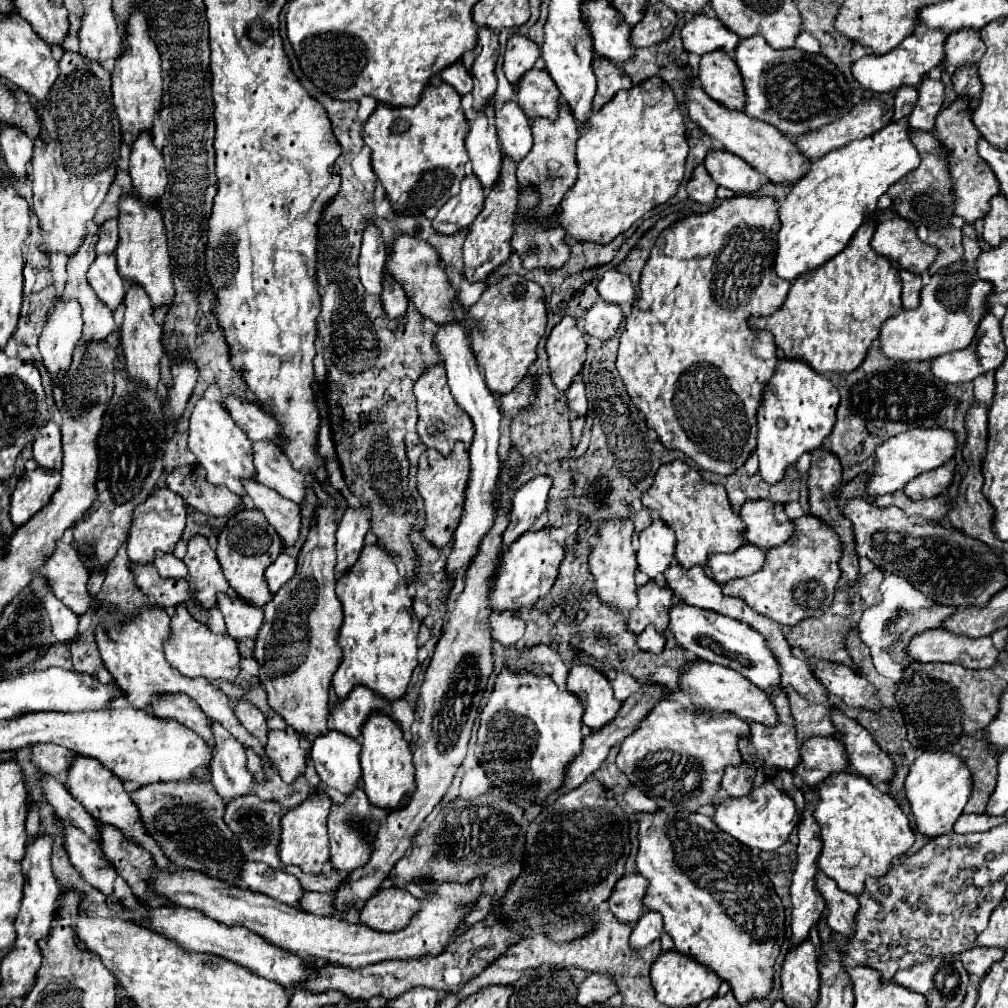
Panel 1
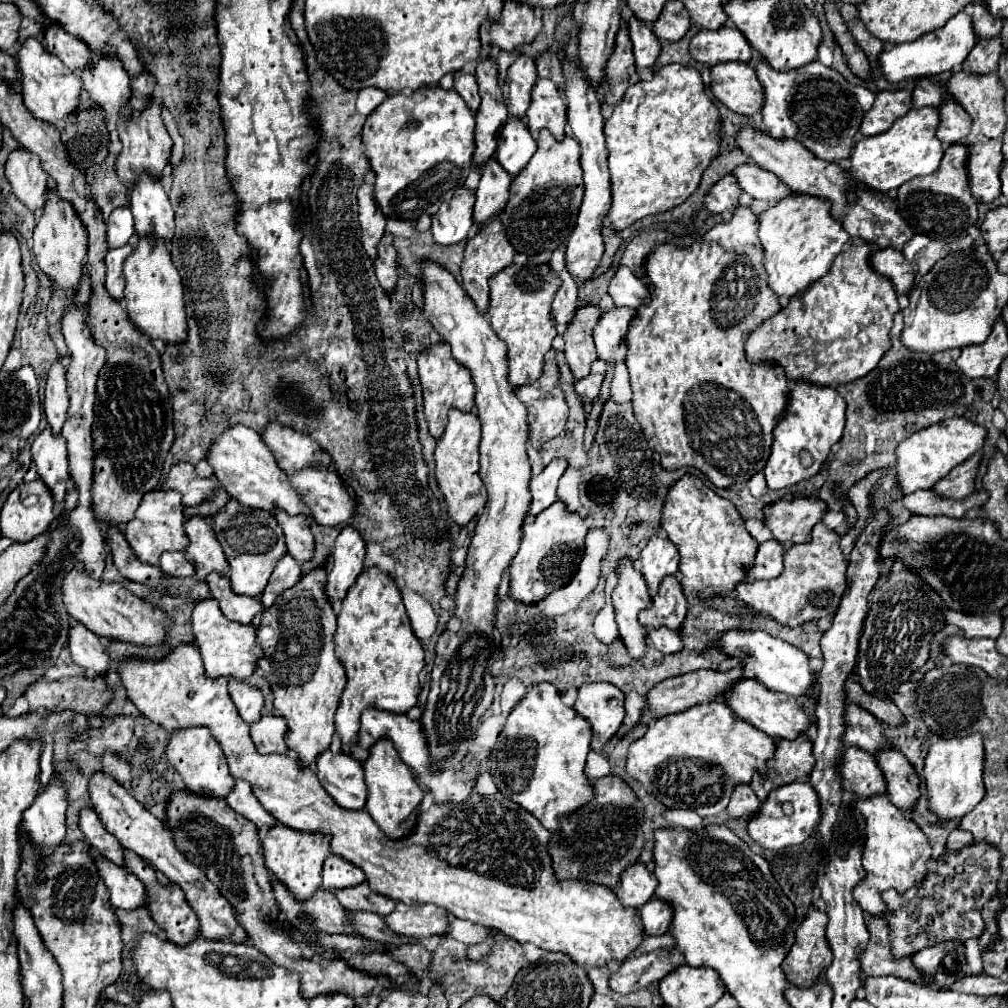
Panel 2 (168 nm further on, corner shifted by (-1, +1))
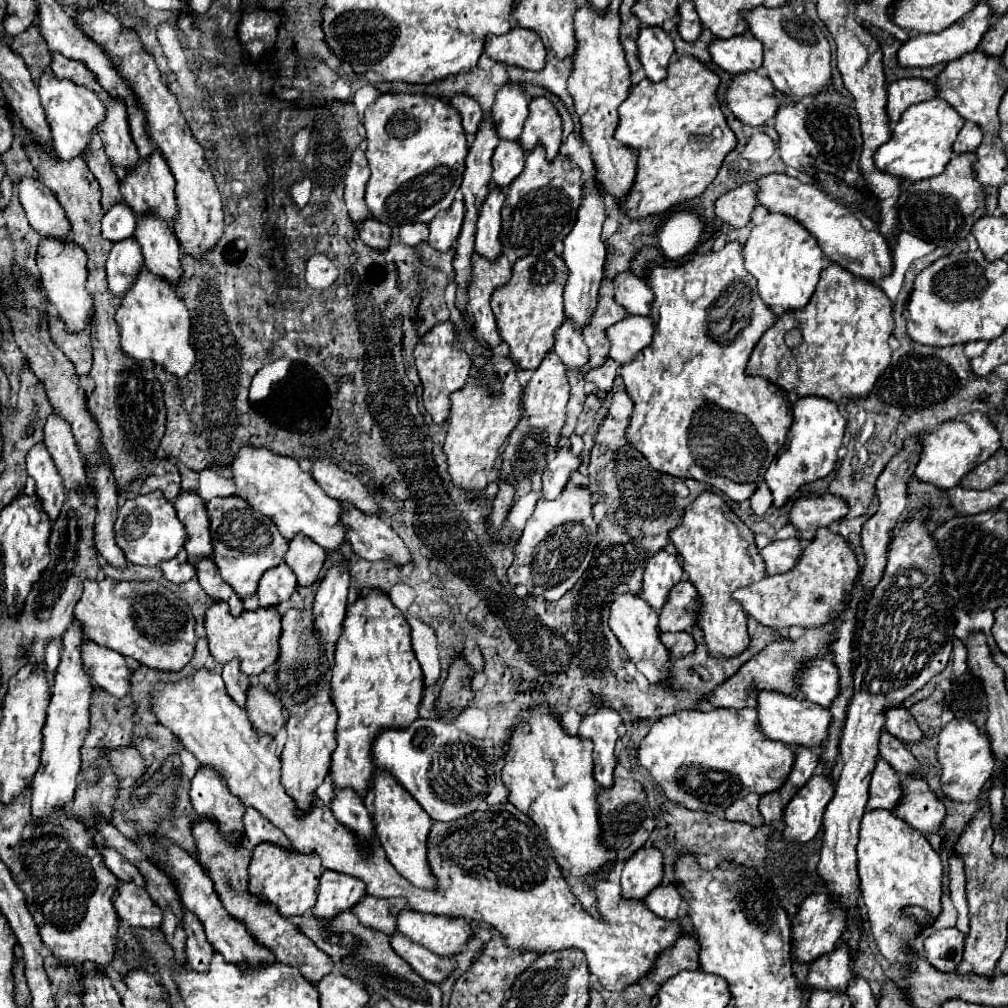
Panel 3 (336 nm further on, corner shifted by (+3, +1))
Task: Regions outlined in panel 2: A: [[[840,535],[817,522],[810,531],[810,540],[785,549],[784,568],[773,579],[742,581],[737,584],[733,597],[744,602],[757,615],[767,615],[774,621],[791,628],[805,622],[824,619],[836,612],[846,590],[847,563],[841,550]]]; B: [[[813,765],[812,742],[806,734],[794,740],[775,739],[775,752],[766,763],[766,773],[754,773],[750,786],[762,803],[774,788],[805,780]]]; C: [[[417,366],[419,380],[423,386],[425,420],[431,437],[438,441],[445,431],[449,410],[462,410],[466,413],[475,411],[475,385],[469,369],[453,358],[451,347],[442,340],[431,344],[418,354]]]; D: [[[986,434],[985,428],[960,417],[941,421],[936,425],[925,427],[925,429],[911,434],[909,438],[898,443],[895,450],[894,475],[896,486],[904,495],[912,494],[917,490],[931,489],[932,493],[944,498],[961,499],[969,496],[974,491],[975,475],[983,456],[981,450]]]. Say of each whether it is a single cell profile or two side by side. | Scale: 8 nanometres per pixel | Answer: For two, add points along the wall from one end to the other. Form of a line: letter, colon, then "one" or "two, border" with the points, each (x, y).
A: one
B: one
C: one
D: two, border (980, 450), (955, 465), (929, 488)

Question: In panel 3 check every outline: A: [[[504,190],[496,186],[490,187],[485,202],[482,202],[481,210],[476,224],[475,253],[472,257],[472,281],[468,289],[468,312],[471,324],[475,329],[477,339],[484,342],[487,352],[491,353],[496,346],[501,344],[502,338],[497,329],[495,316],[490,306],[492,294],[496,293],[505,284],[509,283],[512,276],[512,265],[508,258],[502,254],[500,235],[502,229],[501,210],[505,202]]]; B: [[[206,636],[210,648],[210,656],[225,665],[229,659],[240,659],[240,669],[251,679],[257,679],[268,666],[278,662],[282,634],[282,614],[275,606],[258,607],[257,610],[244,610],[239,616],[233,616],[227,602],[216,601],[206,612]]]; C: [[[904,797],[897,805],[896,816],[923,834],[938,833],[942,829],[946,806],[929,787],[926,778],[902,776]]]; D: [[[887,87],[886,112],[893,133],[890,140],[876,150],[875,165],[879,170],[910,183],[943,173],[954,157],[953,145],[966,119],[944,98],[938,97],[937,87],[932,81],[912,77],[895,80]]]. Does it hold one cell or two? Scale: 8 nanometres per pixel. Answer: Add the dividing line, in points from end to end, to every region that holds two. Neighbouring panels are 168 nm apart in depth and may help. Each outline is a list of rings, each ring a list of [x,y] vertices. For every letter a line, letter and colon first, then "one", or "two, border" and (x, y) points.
A: two, border (475, 253), (491, 261), (502, 254)
B: one
C: one
D: two, border (937, 97), (913, 103), (893, 126)

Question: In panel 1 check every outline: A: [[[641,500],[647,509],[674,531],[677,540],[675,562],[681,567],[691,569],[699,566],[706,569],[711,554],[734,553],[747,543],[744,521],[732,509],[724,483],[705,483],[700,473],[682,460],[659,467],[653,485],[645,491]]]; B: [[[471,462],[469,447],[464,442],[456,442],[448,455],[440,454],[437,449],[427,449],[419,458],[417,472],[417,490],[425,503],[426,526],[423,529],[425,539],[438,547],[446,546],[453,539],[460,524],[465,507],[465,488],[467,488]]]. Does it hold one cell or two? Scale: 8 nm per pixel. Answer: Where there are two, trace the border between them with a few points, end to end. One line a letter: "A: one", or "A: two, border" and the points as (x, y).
A: one
B: one

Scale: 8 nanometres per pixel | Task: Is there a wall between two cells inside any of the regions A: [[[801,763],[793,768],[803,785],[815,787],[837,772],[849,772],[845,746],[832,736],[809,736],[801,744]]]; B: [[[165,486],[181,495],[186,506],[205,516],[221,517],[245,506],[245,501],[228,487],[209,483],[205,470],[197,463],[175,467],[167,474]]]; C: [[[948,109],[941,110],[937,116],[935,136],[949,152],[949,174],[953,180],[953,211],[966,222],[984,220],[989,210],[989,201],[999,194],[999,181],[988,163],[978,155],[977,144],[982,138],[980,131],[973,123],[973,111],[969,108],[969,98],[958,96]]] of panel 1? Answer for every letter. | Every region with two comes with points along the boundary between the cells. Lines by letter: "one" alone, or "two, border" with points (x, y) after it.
A: one
B: one
C: one

